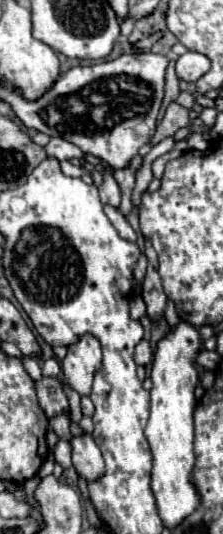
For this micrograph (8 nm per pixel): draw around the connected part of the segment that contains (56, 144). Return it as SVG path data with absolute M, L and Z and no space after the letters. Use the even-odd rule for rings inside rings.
M51 137L51 141L47 143L45 151L47 151L47 157L53 157L57 161L73 159L73 157L77 157L77 153L83 153L83 151L79 151L79 147L75 147L73 143L67 143L61 137Z

